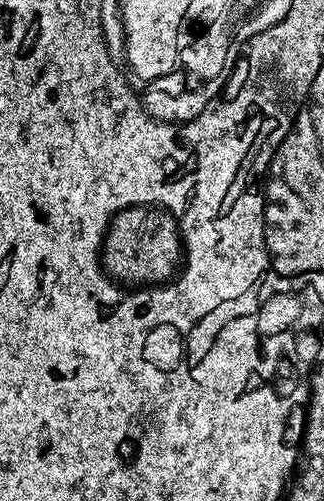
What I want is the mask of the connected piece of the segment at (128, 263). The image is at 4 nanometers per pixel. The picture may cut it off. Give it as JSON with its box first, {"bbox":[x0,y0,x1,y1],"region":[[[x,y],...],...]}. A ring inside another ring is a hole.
{"bbox":[101,206,184,284],"region":[[[128,206],[126,210],[119,211],[109,223],[101,247],[101,265],[108,275],[118,276],[124,283],[135,282],[127,284],[163,284],[176,277],[184,250],[179,223],[168,211]]]}

